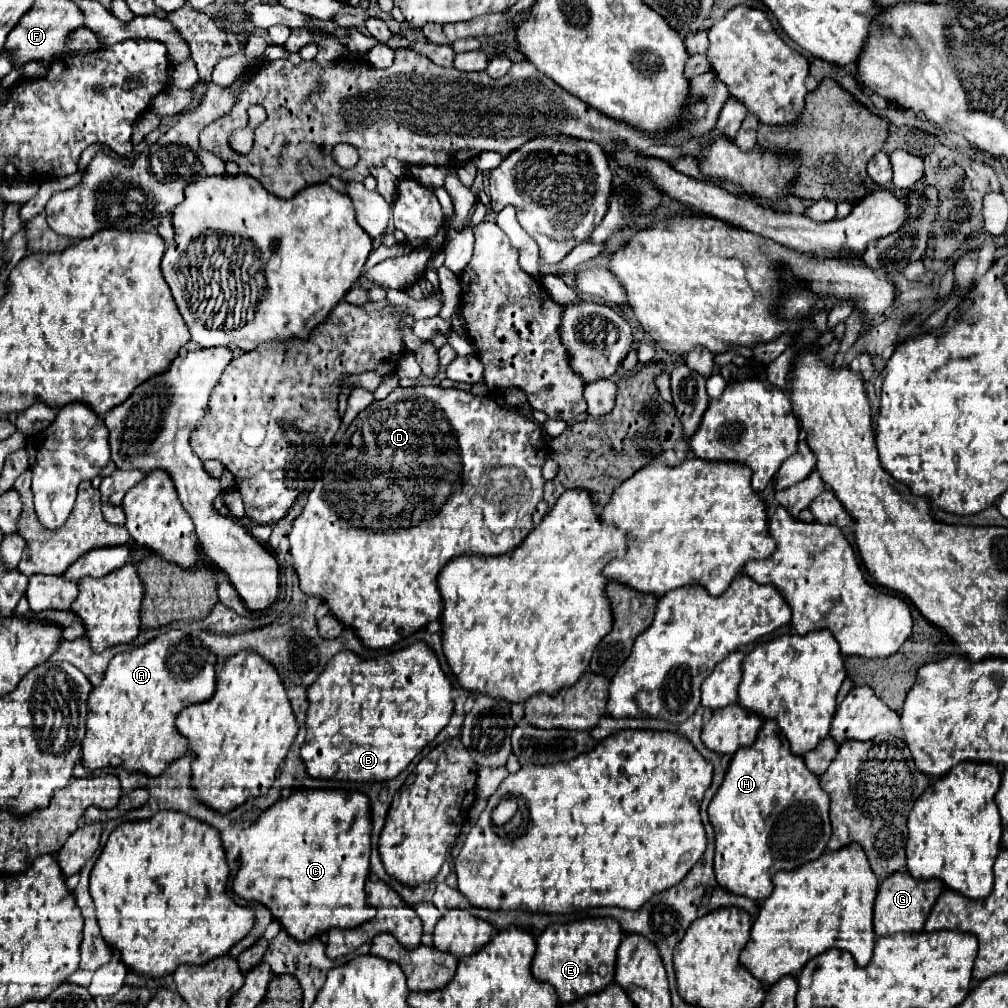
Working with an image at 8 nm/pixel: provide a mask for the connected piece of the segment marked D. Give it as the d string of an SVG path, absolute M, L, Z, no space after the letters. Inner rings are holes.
M430 385L430 387L406 387L406 389L396 387L396 389L394 389L386 399L382 399L382 401L374 401L368 409L364 409L364 411L362 411L354 421L352 421L352 425L346 429L346 433L344 433L342 441L340 441L338 445L334 445L334 447L332 447L332 453L326 457L326 463L324 463L324 469L322 469L322 477L316 481L314 489L308 493L308 501L306 501L306 505L304 505L304 509L302 509L302 513L294 519L294 525L292 525L292 531L290 531L290 535L288 535L288 541L290 541L292 565L294 565L294 571L298 573L302 593L306 593L306 595L314 595L314 597L318 597L322 603L326 603L326 605L330 607L330 613L332 613L332 615L334 615L334 617L336 617L344 627L352 627L352 629L354 629L354 633L356 633L356 637L360 637L360 641L364 641L364 645L366 645L368 649L384 649L384 647L390 647L390 645L398 643L400 639L406 639L408 635L416 633L418 629L422 629L424 625L428 625L430 621L436 621L436 619L440 617L440 613L442 613L442 597L440 597L438 587L436 587L436 577L438 577L440 569L442 569L450 559L460 557L460 555L504 555L504 553L508 553L508 551L516 549L516 545L520 545L520 543L524 541L524 537L532 531L532 511L534 511L534 507L538 505L538 501L540 501L540 499L542 499L542 495L544 495L544 483L546 483L546 481L544 481L544 477L542 477L542 465L544 465L544 461L546 461L546 455L548 455L548 449L546 449L546 443L542 441L542 431L540 431L538 423L524 419L524 417L522 417L514 407L504 405L504 401L502 401L502 397L500 397L500 395L474 397L472 393L466 393L466 391L462 391L462 389L442 389L442 387L436 387L436 385ZM494 467L514 467L514 471L516 471L516 469L518 469L518 471L522 471L522 479L514 479L514 521L486 521L486 519L484 519L484 513L482 513L480 509L476 509L476 507L478 507L478 497L474 497L474 495L476 495L476 493L478 493L478 489L480 489L482 477L484 477L488 471L492 471Z

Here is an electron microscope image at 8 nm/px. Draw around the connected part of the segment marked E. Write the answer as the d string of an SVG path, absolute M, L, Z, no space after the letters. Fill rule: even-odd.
M584 919L566 925L552 925L548 927L536 941L536 955L532 961L532 975L542 981L550 983L556 989L558 1001L570 1003L578 1001L580 997L598 993L606 989L614 981L614 963L616 963L616 949L622 941L622 929L618 921L606 919ZM600 967L606 967L606 975L598 973Z

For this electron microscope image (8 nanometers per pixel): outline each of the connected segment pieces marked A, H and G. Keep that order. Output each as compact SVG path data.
M184 631L160 633L154 641L132 649L128 653L116 655L98 687L90 693L86 737L82 741L82 765L90 771L102 767L122 767L128 773L144 773L158 777L164 769L180 759L188 751L188 741L176 731L176 715L194 703L208 701L214 695L216 671L212 653L200 643L200 639L186 635Z
M764 721L754 745L736 751L732 757L724 783L708 805L708 817L716 835L716 881L720 881L728 893L740 893L756 903L762 903L772 893L770 879L774 873L792 871L818 859L826 851L826 843L830 839L828 805L828 793L820 787L818 777L806 769L804 759L790 751L790 745L780 735L776 721Z
M894 873L888 879L880 881L876 903L874 903L874 933L878 937L892 933L920 933L924 929L926 917L944 891L944 883L930 879L914 879L910 873Z

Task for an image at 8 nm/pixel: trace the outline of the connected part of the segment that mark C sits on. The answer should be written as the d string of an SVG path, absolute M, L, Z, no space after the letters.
M296 789L288 799L280 799L276 805L272 805L270 809L266 809L260 819L242 833L240 837L240 869L234 877L232 883L232 891L246 899L246 901L258 901L264 907L270 909L272 917L282 925L282 929L290 935L296 937L296 941L308 941L328 929L354 929L356 925L364 925L364 921L370 921L372 917L376 917L376 909L366 905L366 893L364 893L364 883L368 879L370 873L370 831L372 831L372 821L370 821L370 807L368 807L368 797L358 793L358 791L322 791L322 789Z

